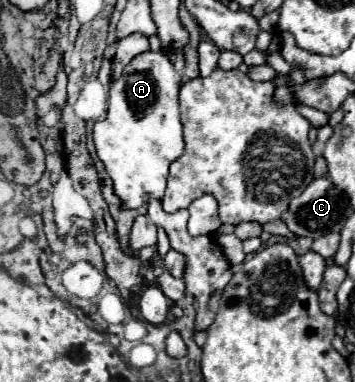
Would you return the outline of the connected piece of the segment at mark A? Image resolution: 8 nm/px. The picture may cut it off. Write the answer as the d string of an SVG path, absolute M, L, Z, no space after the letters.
M161 51L137 55L123 69L123 75L113 81L107 117L93 127L97 155L105 163L115 193L127 209L139 209L153 197L163 199L169 167L185 151L177 101L181 77L183 73Z

